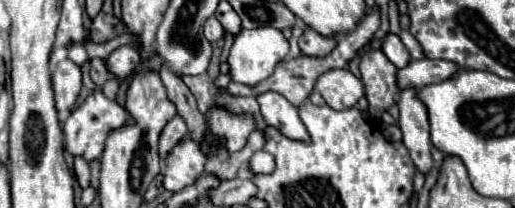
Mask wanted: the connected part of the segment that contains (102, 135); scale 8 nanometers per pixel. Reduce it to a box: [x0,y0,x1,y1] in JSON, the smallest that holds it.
[63,90,133,162]

